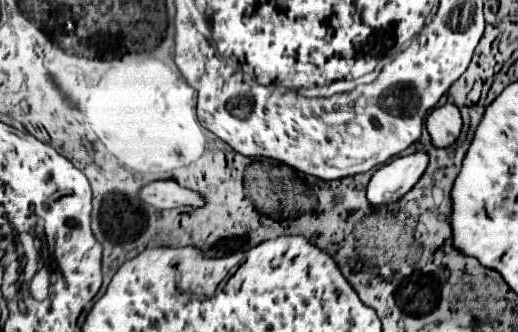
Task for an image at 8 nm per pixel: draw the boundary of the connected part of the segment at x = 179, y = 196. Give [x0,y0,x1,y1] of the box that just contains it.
[140,181,206,209]

